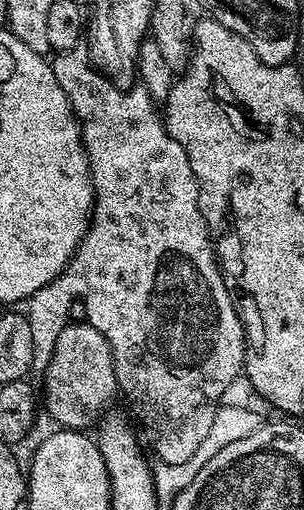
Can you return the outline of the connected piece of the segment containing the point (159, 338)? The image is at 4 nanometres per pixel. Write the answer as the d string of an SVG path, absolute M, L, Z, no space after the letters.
M81 45L57 54L51 60L52 72L62 85L62 93L66 93L69 105L72 106L72 114L76 116L80 125L80 137L84 140L84 153L88 157L88 174L92 176L92 194L94 196L94 206L90 212L90 226L85 230L84 237L80 241L76 254L79 262L76 263L76 271L79 272L79 279L84 279L88 283L88 290L83 295L82 301L86 305L88 314L87 322L106 341L112 350L112 360L116 366L116 382L119 390L128 394L128 399L132 402L132 411L140 418L140 423L144 426L144 431L148 434L148 439L152 442L152 451L157 456L159 462L170 465L182 465L182 461L190 461L194 457L194 452L198 450L198 445L202 445L206 433L210 433L210 425L216 416L217 404L220 402L222 393L226 390L226 385L242 375L242 368L246 363L244 355L244 327L240 324L240 319L236 316L236 307L232 304L232 299L228 296L228 287L224 284L224 279L220 276L220 271L216 268L216 259L212 256L212 243L208 240L209 224L206 222L203 210L200 205L200 188L196 186L196 178L190 169L188 154L184 152L184 147L178 145L168 135L168 130L164 127L164 120L159 114L156 115L152 99L146 93L146 89L139 85L133 86L133 91L123 91L120 87L115 87L108 79L103 79L94 68L88 64L87 46Z

